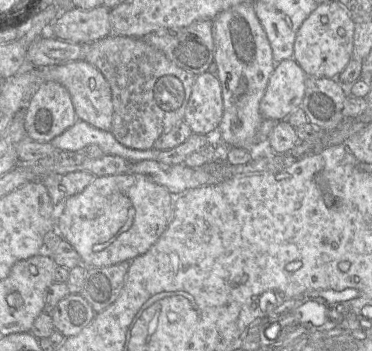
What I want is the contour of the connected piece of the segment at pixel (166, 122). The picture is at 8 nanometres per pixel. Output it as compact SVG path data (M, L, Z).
M108 35L84 46L83 59L94 65L108 81L112 92L111 133L126 147L150 149L155 141L184 120L197 75L171 62L163 52L141 38Z

